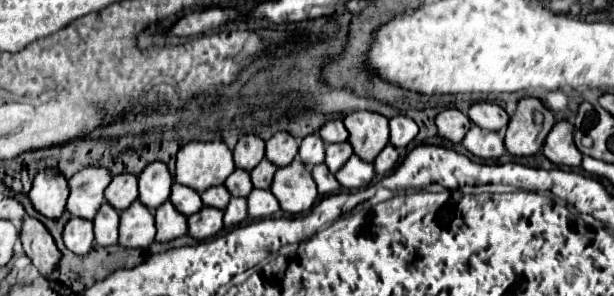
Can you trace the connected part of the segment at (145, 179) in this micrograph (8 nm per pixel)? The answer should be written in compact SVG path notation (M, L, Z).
M152 162L140 172L138 184L140 184L138 196L140 202L146 204L150 210L156 210L162 202L170 198L170 188L174 180L164 162Z

